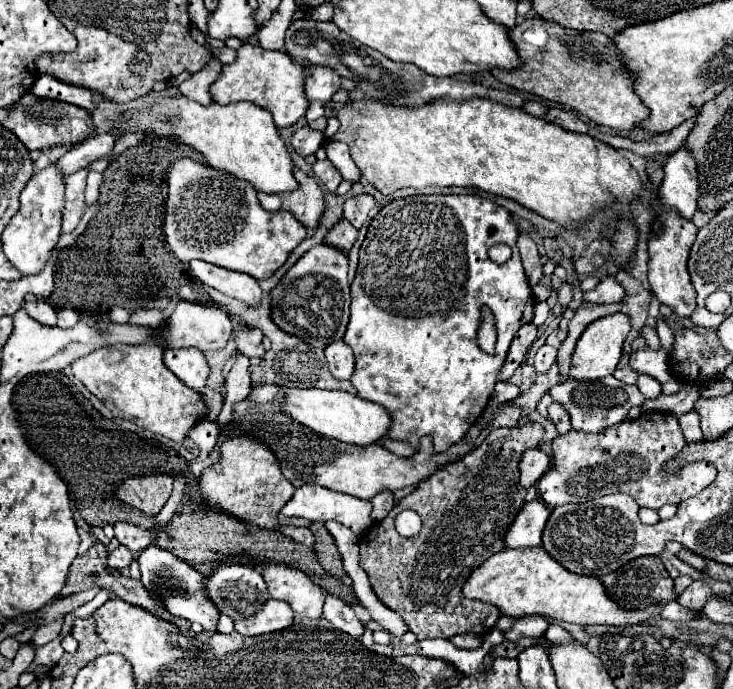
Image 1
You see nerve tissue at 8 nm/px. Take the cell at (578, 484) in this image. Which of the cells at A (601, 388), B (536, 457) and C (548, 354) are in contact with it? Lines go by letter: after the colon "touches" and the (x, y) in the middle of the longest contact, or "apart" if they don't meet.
A: touches (597, 432)
B: touches (546, 472)
C: apart

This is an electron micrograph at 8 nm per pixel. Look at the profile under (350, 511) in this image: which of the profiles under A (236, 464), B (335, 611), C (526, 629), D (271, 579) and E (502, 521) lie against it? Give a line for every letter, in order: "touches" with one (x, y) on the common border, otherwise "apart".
A: touches (287, 501)
B: apart
C: apart
D: apart
E: touches (367, 531)

